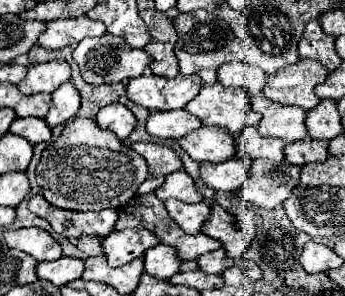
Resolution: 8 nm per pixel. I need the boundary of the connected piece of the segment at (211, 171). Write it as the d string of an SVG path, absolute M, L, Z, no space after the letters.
M231 156L225 162L203 162L201 164L201 178L205 180L205 184L213 190L239 190L239 184L243 184L243 180L247 180L247 172L251 168L251 160L249 158L239 158L239 156Z

